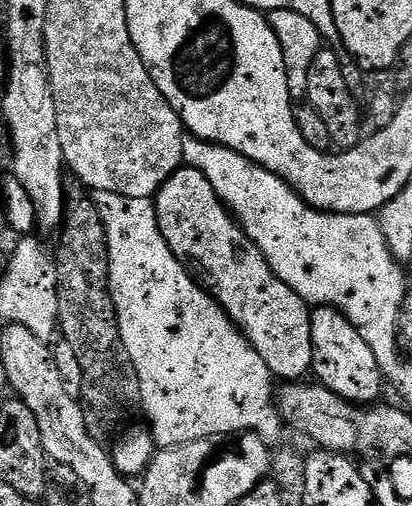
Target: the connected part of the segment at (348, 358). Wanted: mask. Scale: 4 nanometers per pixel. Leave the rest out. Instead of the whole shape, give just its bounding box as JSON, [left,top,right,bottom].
[311,307,385,406]

